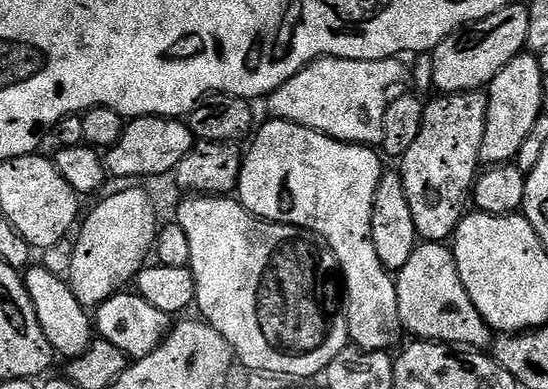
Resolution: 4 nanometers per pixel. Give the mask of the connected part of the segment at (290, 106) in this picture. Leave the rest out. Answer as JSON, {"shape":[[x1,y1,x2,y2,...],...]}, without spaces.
{"shape":[[321,58,304,66,287,84,275,88,267,96,269,110,274,119,294,122,303,128,325,134,340,142,376,147,383,136,383,116,391,97,389,89,406,81,407,66,397,58,384,58,374,62]]}

